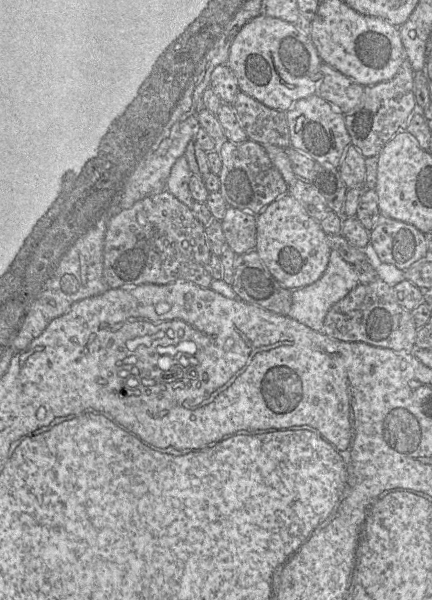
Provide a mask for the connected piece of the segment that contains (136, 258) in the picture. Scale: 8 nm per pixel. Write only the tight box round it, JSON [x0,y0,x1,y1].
[103,191,214,289]

